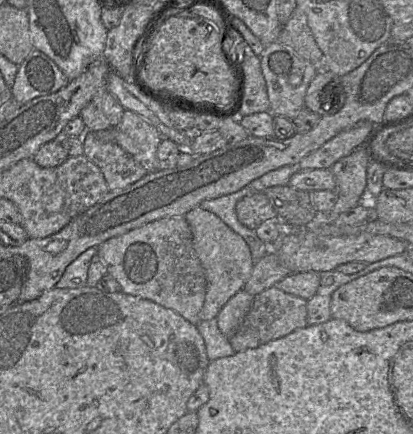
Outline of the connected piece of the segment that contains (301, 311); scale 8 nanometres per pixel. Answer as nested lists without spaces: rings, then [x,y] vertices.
[[[272,286],[254,296],[249,311],[238,330],[229,337],[229,342],[235,352],[240,352],[284,337],[307,325],[307,300]]]

